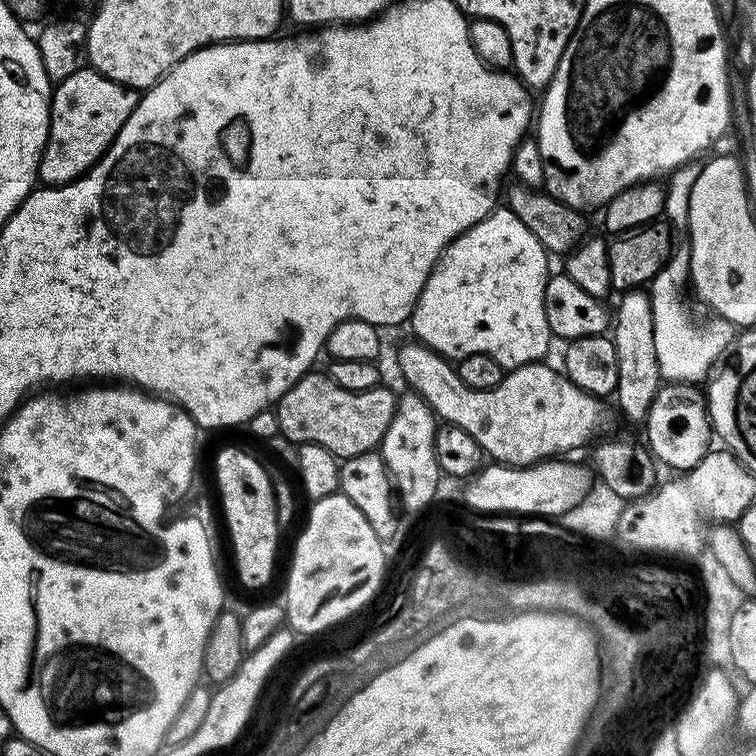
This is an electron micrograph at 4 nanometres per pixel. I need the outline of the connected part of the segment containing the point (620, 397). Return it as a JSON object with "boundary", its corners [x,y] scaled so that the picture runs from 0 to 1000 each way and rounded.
{"boundary":[[[832,381],[812,407],[812,433],[807,443],[817,468],[817,505],[812,529],[819,533],[824,550],[836,557],[851,560],[857,540],[868,520],[876,512],[876,499],[870,474],[865,463],[865,410],[862,393],[847,381]]]}

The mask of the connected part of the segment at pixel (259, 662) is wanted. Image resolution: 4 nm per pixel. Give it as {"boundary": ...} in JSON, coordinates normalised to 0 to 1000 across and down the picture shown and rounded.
{"boundary":[[[372,828],[364,832],[361,839],[343,854],[337,865],[327,866],[317,878],[316,886],[299,905],[292,906],[280,919],[278,935],[272,942],[271,954],[263,962],[263,975],[275,987],[302,988],[304,976],[315,968],[328,944],[328,939],[340,933],[341,918],[348,910],[354,893],[358,892],[358,881],[351,876],[361,868],[376,866],[386,854],[392,839],[385,831]]]}

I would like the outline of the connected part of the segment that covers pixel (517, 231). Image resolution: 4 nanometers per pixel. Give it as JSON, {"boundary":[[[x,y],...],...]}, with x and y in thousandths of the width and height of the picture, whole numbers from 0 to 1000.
{"boundary":[[[671,272],[657,274],[643,288],[638,288],[622,304],[616,304],[594,323],[593,329],[582,337],[581,347],[577,348],[571,361],[566,364],[566,372],[561,374],[561,381],[556,386],[556,393],[550,397],[550,409],[545,411],[545,422],[542,433],[552,451],[571,460],[579,467],[598,479],[614,476],[618,471],[627,468],[638,468],[647,471],[653,479],[659,479],[663,487],[676,489],[688,487],[693,481],[706,481],[721,475],[720,471],[725,466],[725,454],[733,450],[728,431],[722,426],[722,410],[720,409],[720,385],[725,377],[728,356],[725,356],[725,344],[728,335],[720,329],[717,320],[712,320],[712,315],[706,315],[706,310],[701,310],[701,304],[696,304],[696,299],[690,299],[690,294],[685,294],[685,288]]]}

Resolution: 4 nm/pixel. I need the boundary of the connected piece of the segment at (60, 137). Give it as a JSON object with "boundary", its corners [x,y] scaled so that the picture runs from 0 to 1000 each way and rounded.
{"boundary":[[[120,87],[104,90],[75,110],[63,146],[63,187],[53,210],[52,242],[78,246],[118,228],[143,202],[161,167],[167,167],[167,156],[179,146],[181,131],[181,118],[161,114]]]}

